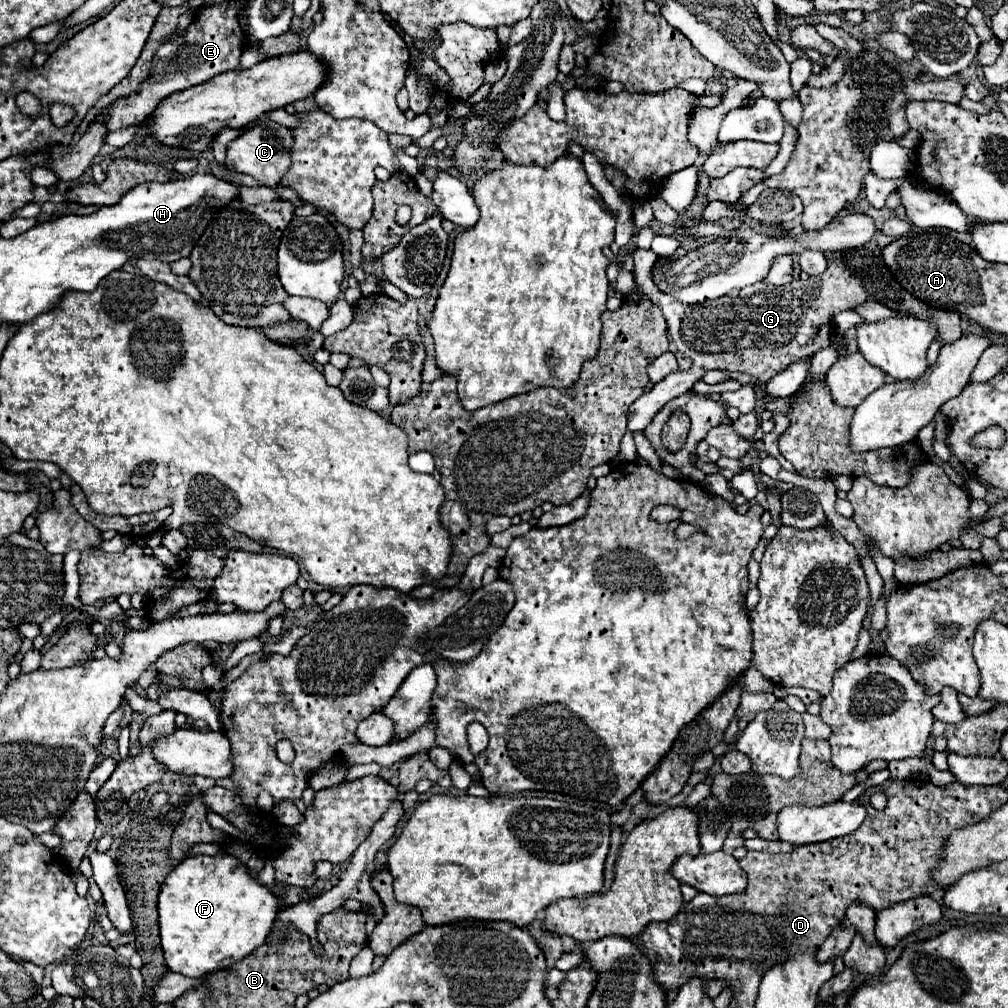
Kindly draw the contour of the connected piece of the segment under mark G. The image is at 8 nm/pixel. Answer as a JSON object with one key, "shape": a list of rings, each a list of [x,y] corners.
{"shape":[[[637,248],[633,252],[635,270],[633,276],[641,286],[643,294],[657,304],[667,320],[669,334],[677,344],[679,352],[693,360],[693,366],[685,372],[673,372],[661,382],[653,384],[651,390],[643,392],[629,408],[627,428],[631,432],[645,430],[653,416],[669,400],[685,394],[707,370],[727,370],[727,372],[745,372],[753,378],[767,382],[777,372],[785,370],[791,362],[801,358],[813,358],[813,354],[829,344],[831,332],[819,334],[823,324],[831,324],[833,316],[841,310],[851,310],[857,304],[867,300],[863,286],[843,264],[829,264],[827,272],[821,276],[811,276],[807,282],[791,282],[783,288],[767,286],[757,282],[743,288],[737,296],[723,296],[711,304],[679,304],[669,294],[661,292],[651,280],[651,266],[655,264],[657,254],[653,250]]]}

